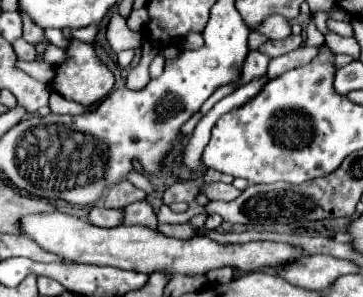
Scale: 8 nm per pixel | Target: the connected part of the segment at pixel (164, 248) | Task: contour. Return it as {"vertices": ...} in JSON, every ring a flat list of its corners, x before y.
{"vertices":[[41,213,27,215,21,219,21,229,45,251,51,251,65,261,91,263,91,265,111,265,119,269,139,271,145,275,165,273,165,275,199,275,219,267,237,267,239,271,255,271,263,267,277,267,301,259,305,253,297,245,273,243,273,241,249,241,241,245,221,245,207,235,193,235,191,239,173,239,145,225,119,225,113,229,103,229,89,225,89,221,65,215,65,213]]}

